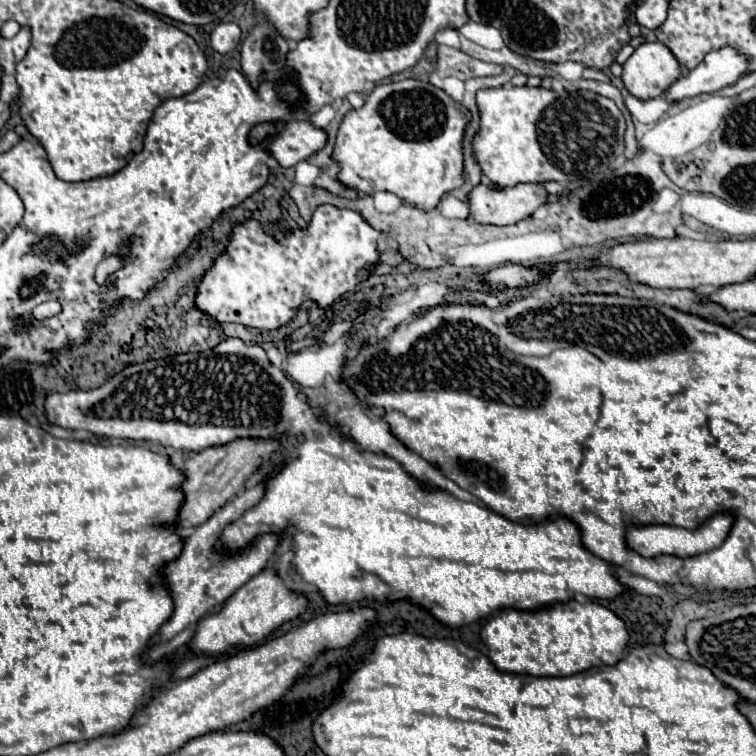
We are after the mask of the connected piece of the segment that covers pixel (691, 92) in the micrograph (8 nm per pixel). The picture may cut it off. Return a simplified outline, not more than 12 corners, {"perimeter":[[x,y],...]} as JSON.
{"perimeter":[[733,46],[709,52],[667,96],[685,100],[733,86],[751,56]]}

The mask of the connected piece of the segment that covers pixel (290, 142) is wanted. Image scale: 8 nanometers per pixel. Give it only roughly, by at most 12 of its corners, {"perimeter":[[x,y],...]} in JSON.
{"perimeter":[[305,120],[277,124],[269,150],[283,168],[327,144],[327,132]]}

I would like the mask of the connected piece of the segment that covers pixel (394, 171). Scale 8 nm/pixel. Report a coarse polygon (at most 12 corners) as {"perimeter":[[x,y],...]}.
{"perimeter":[[423,80],[345,114],[339,180],[433,210],[471,112]]}

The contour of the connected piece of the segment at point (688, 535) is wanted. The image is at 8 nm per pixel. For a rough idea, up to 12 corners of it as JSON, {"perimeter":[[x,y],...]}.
{"perimeter":[[721,512],[697,530],[627,526],[627,548],[645,558],[689,558],[719,548],[735,522]]}

